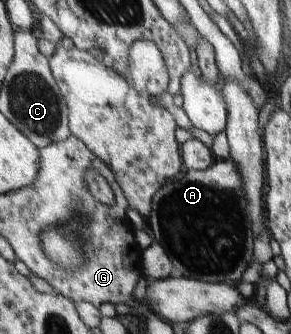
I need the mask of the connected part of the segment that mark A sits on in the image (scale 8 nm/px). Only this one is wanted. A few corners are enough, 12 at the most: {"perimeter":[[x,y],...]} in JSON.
{"perimeter":[[229,157],[185,170],[147,221],[174,274],[238,284],[255,259]]}

